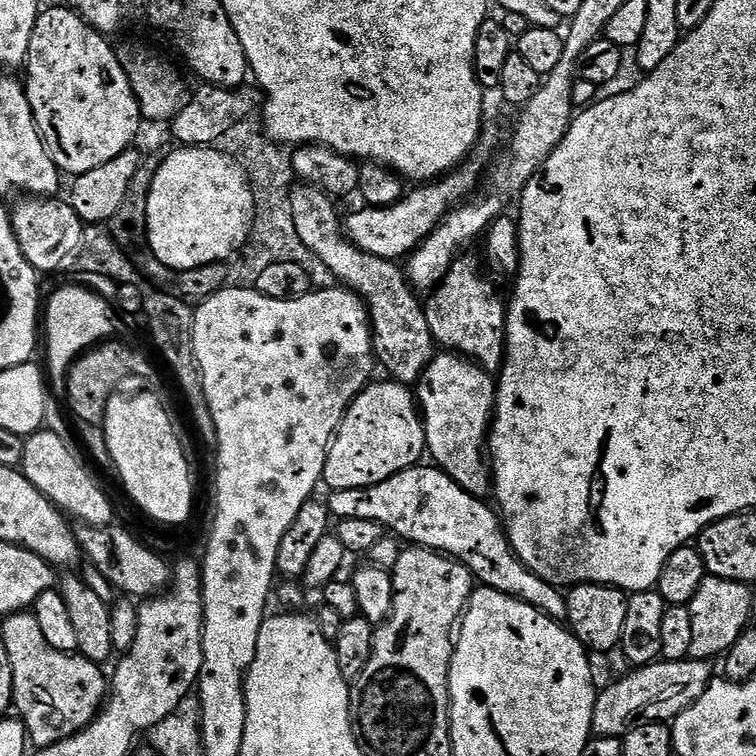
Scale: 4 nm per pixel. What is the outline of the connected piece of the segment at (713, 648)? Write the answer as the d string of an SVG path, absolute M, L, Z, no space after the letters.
M705 575L702 586L698 586L698 594L694 594L690 610L690 623L694 629L694 639L690 641L690 657L694 660L709 662L723 657L724 653L738 642L744 629L749 627L752 616L753 589L746 584L730 582L726 578Z

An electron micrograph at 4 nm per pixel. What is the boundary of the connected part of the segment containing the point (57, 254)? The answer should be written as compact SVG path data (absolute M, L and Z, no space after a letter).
M29 197L13 205L10 215L12 229L18 238L19 248L23 256L30 262L33 269L40 274L54 274L64 262L77 255L80 251L84 222L78 218L69 201L51 197Z

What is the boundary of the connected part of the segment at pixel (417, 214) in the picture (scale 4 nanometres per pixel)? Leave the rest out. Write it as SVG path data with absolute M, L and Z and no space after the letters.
M469 158L447 176L413 187L416 189L413 192L411 189L392 208L361 207L361 212L352 212L343 221L342 227L347 239L366 254L374 254L383 260L403 261L405 257L415 252L419 244L444 221L449 212L477 191L485 172L486 164L475 158Z

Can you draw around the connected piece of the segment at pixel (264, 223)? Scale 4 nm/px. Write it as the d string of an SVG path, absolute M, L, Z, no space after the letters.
M251 119L239 120L237 124L230 126L230 130L226 130L226 134L222 134L218 145L220 151L234 158L234 162L238 162L247 174L256 211L250 237L252 252L245 251L239 259L227 265L228 273L225 274L223 283L230 288L255 288L258 274L262 274L266 266L274 266L274 262L295 262L302 266L302 270L306 270L313 289L337 287L338 281L330 266L326 266L322 258L315 256L304 245L302 238L298 238L298 230L294 230L288 201L288 193L294 187L291 155L276 141L269 140L259 123L252 123L256 122Z

